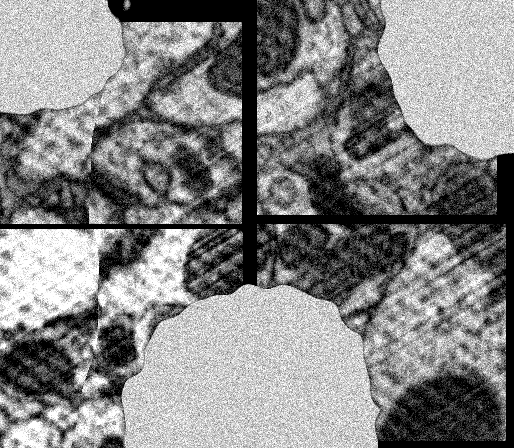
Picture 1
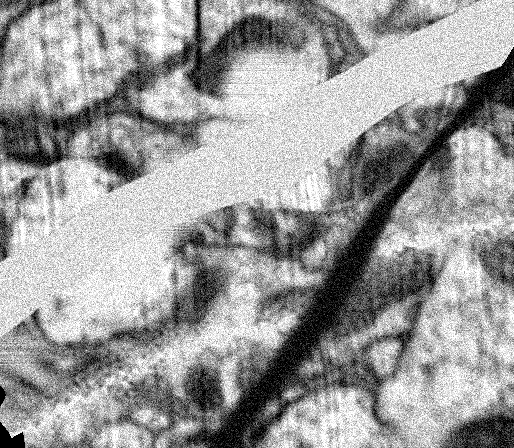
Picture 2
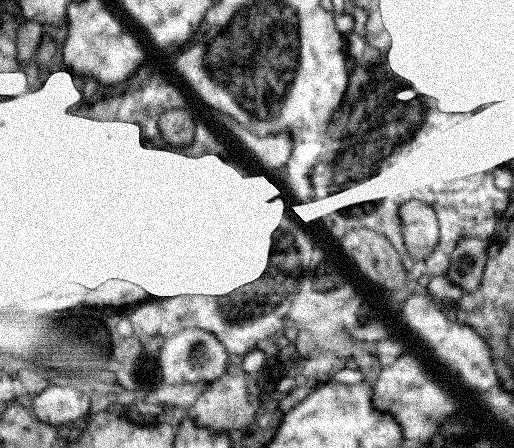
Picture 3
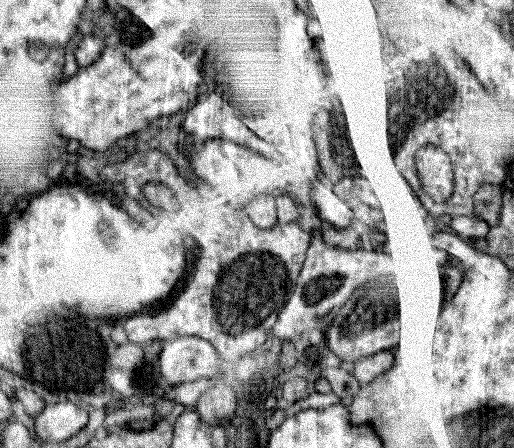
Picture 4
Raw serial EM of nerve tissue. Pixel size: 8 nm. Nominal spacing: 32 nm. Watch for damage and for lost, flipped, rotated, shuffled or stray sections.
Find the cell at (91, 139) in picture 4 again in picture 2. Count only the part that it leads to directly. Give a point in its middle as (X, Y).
(126, 13)

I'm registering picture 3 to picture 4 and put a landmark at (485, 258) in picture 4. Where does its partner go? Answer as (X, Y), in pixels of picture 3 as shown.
(455, 327)

